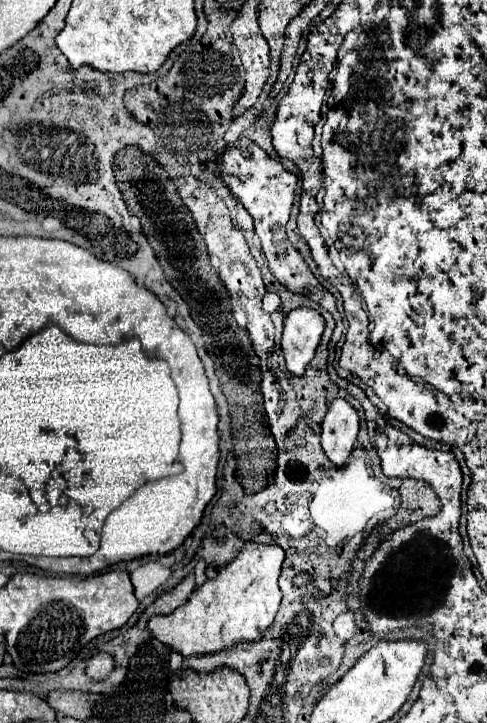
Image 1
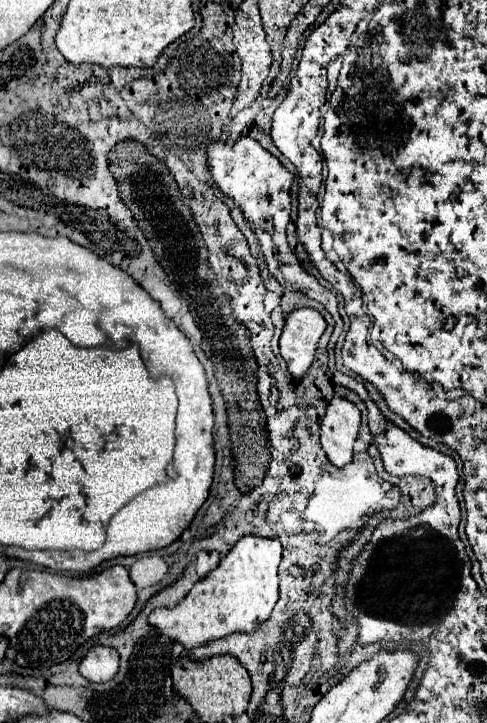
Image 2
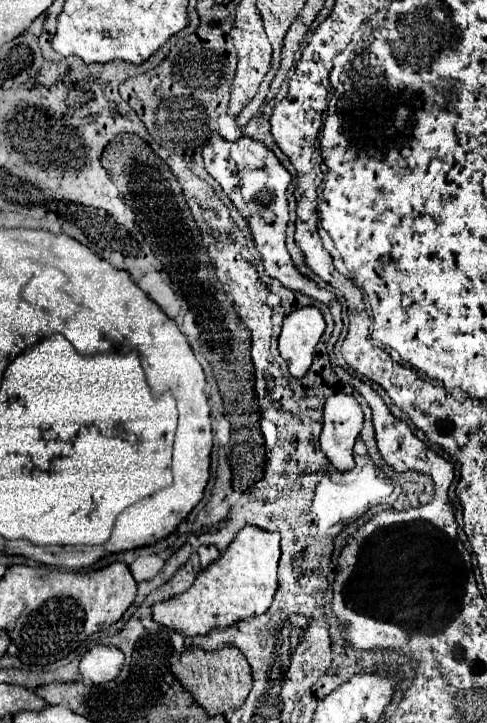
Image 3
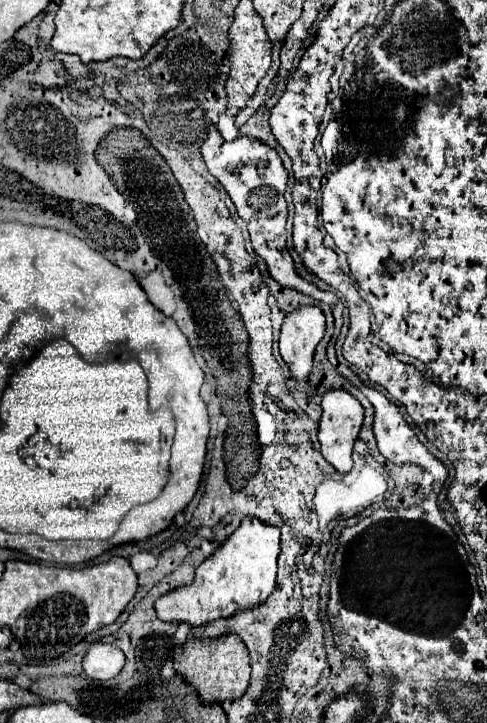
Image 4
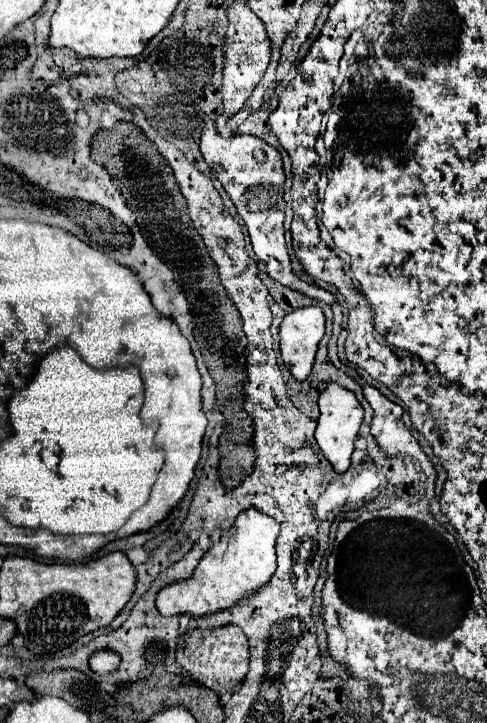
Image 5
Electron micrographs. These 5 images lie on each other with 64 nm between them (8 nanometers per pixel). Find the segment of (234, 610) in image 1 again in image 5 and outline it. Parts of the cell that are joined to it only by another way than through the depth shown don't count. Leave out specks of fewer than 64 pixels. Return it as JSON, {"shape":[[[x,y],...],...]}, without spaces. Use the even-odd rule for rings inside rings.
{"shape":[[[256,508],[242,510],[228,532],[210,546],[210,550],[198,562],[192,578],[178,580],[174,584],[164,586],[156,596],[156,608],[162,616],[174,614],[190,614],[190,616],[204,616],[210,612],[218,612],[230,608],[242,596],[256,592],[260,586],[270,580],[276,570],[276,536],[278,524],[272,516],[264,516]]]}

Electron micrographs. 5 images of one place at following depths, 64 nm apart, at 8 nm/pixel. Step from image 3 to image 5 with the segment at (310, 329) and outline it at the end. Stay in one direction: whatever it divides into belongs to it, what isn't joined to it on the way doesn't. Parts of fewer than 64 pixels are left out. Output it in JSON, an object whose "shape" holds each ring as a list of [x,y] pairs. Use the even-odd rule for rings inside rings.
{"shape":[[[308,306],[308,308],[298,308],[296,312],[286,314],[286,318],[280,324],[280,352],[286,368],[296,380],[306,380],[308,374],[312,372],[314,364],[314,354],[318,348],[320,338],[324,336],[324,312],[318,306]]]}

